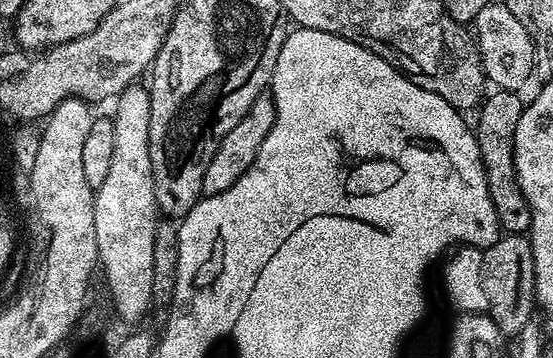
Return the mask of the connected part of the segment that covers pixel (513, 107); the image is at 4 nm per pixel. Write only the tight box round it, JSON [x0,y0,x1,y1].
[474,89,530,234]

